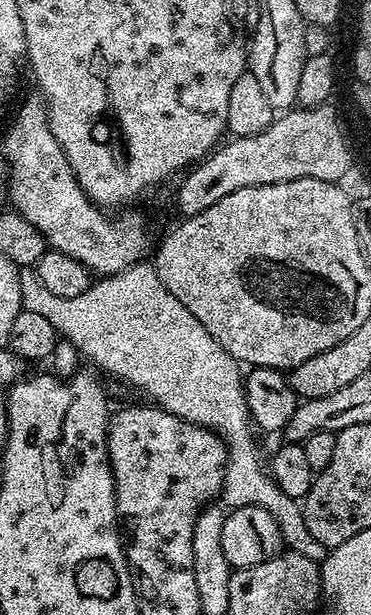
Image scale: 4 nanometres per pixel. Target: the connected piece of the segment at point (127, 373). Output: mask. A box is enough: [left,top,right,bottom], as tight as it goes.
[19,262,327,563]

